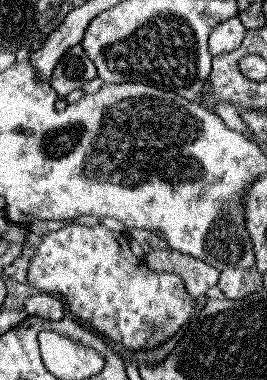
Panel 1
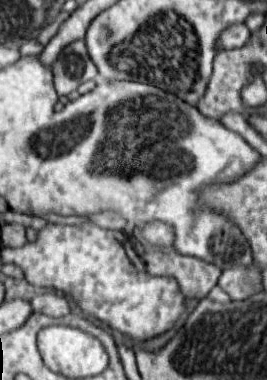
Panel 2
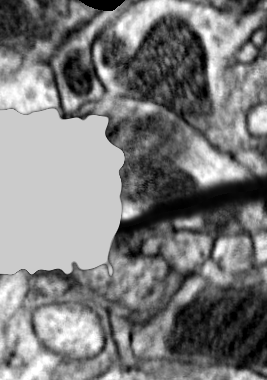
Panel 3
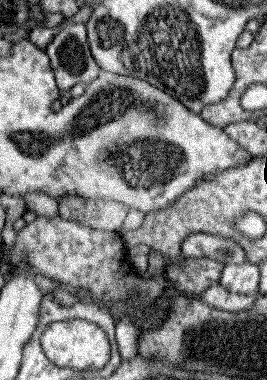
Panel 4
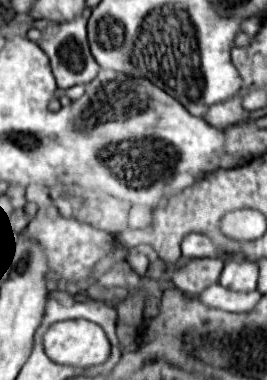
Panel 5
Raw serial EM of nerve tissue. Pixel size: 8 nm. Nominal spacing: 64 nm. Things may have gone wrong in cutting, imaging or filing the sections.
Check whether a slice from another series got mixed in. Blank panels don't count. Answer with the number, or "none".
none

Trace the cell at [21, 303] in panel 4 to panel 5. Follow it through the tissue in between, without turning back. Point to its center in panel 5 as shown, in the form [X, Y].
[9, 342]

